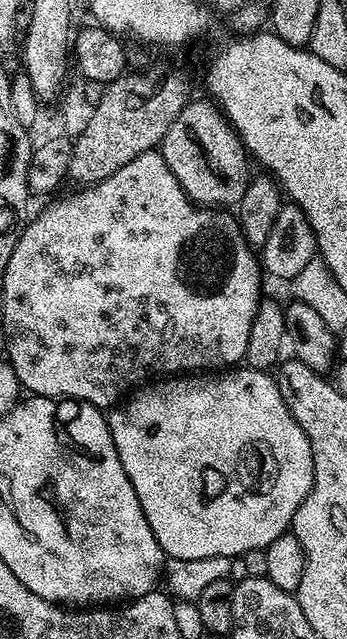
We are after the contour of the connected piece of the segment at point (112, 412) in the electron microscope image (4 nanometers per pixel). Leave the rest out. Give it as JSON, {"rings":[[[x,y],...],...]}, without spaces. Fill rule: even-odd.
{"rings":[[[232,368],[227,372],[208,372],[203,376],[168,376],[163,380],[156,380],[153,386],[148,386],[145,390],[139,390],[123,404],[111,407],[106,417],[114,448],[118,452],[118,460],[122,460],[122,468],[126,468],[130,484],[134,484],[134,492],[138,492],[138,504],[142,504],[142,512],[146,512],[150,532],[154,532],[158,544],[169,559],[202,560],[203,557],[226,557],[236,560],[251,550],[266,550],[272,541],[289,533],[294,512],[298,512],[302,500],[306,500],[312,487],[314,456],[306,432],[302,432],[298,420],[294,420],[286,400],[282,400],[282,392],[278,392],[275,377],[269,371]]]}

